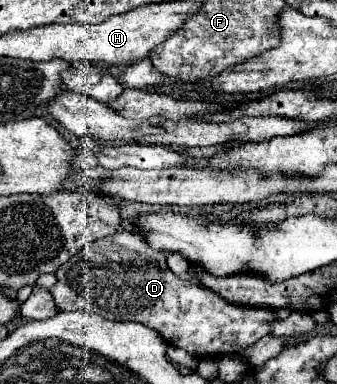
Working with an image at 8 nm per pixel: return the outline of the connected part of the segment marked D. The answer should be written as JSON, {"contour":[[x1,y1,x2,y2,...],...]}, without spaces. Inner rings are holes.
{"contour":[[130,232,118,236,84,246,56,270,58,282,50,292,60,310,94,310,112,320,138,320,196,358,234,354,240,346,246,348,270,334,274,316,268,308,230,304,212,290,174,276,166,266,166,252,150,248,144,236],[118,236,126,246,116,242]]}

